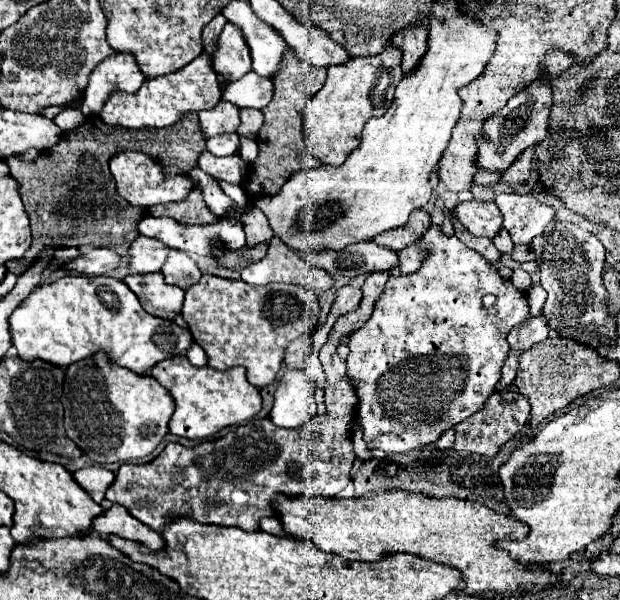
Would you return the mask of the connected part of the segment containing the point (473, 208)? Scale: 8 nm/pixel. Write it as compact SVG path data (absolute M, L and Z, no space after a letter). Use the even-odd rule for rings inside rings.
M481 200L461 202L455 206L455 214L459 222L477 238L479 236L495 238L497 232L501 232L503 228L501 212L493 202L481 202Z

